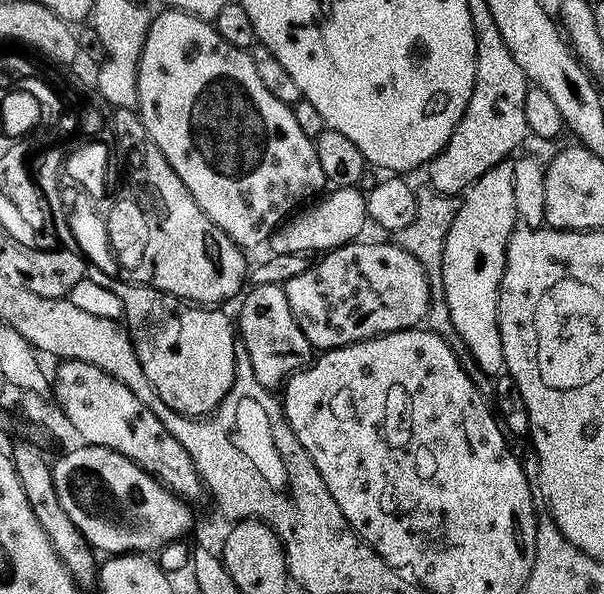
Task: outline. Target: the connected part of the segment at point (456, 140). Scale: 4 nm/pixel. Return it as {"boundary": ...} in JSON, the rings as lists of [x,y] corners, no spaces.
{"boundary":[[[491,37],[485,42],[483,39],[482,54],[483,57],[484,54],[488,57],[488,62],[481,61],[479,63],[474,96],[466,108],[464,118],[458,124],[450,144],[446,144],[444,151],[430,163],[430,171],[432,170],[430,186],[431,189],[437,190],[440,194],[463,195],[478,179],[486,176],[486,172],[490,172],[495,166],[501,166],[503,162],[513,157],[519,151],[516,149],[519,146],[521,149],[529,137],[528,125],[526,124],[526,96],[530,89],[530,83],[522,72],[522,68],[518,68],[514,56],[510,56],[510,52],[504,48],[504,43],[500,41],[499,37]]]}

